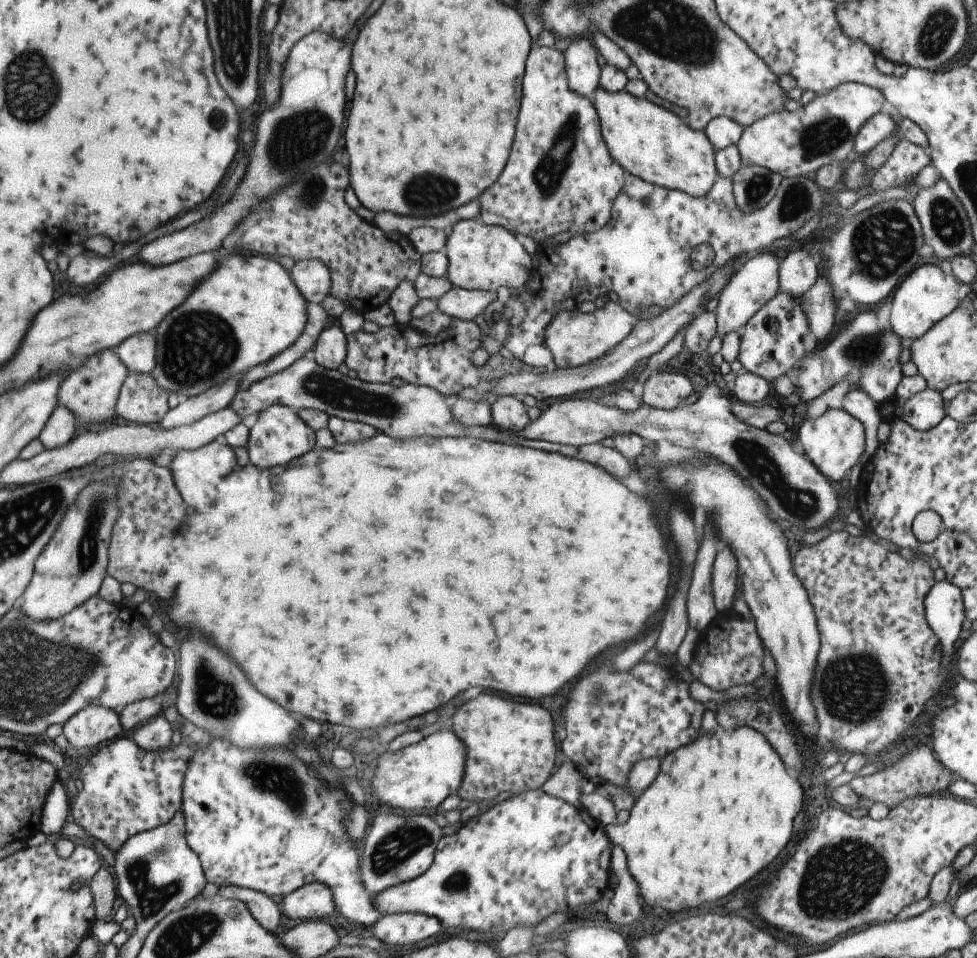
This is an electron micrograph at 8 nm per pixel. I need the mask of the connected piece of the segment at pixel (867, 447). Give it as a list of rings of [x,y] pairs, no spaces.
[[[851,389],[843,395],[842,410],[853,415],[863,425],[865,444],[862,453],[870,457],[879,444],[876,437],[876,428],[882,419],[878,412],[879,406],[863,391]]]

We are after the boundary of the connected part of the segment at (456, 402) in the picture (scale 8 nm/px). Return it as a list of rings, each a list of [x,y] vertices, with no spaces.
[[[448,397],[448,405],[450,406],[452,415],[462,425],[485,426],[489,425],[491,420],[490,404],[485,399],[472,401],[463,397]]]

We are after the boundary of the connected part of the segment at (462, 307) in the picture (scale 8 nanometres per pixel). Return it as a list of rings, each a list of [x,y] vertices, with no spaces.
[[[452,286],[437,301],[437,306],[451,318],[475,321],[480,320],[492,301],[495,301],[495,295],[491,291],[473,291]]]

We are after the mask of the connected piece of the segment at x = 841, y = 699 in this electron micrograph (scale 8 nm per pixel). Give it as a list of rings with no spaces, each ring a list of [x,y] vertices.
[[[845,528],[831,531],[793,556],[791,566],[813,606],[821,640],[810,684],[820,744],[831,744],[839,752],[861,753],[871,760],[883,748],[904,737],[925,702],[945,681],[948,668],[946,665],[939,669],[940,642],[923,616],[923,597],[935,582],[934,565],[923,556],[915,557],[905,560],[880,540],[871,542],[863,534],[849,536]]]

